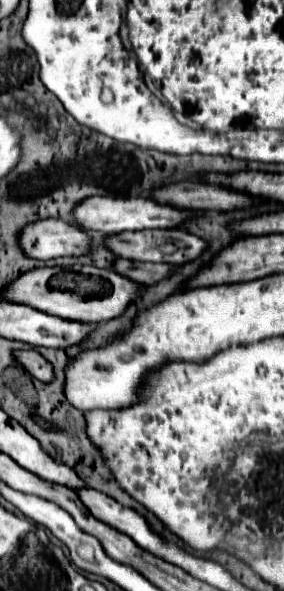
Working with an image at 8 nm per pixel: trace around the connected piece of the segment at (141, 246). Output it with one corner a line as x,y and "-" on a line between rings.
154,229
154,231
126,231
114,235
106,241
108,249
112,249
118,257
126,257
132,261
150,261
150,263
172,263
184,265
198,259
206,249
208,243
184,229

